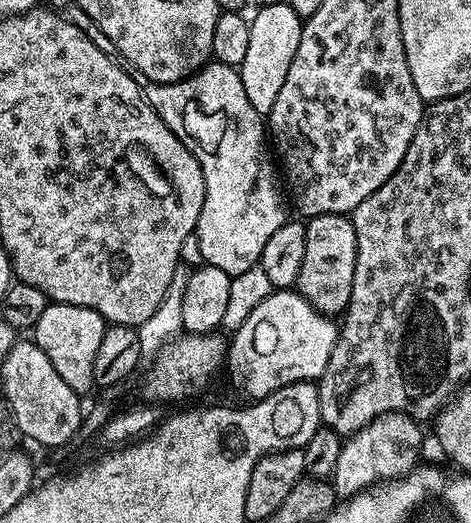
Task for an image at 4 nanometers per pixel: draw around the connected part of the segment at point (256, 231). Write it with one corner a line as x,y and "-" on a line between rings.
209,62
200,71
173,84
159,84
148,80
146,74
142,74
142,70
138,70
138,66
133,64
128,64
126,71
136,84
142,86
144,99
160,115
162,122
166,122
169,130
182,141
186,150
190,150
190,154
194,154
194,158
202,166
204,201
194,233
194,244
196,240
200,247
201,261
218,266
218,270
233,278
239,278
251,268
255,269
259,265
262,250
266,250
266,242
270,242
270,234
274,234
274,230
286,223
286,215
284,216
284,200
276,185
278,168
266,143
266,120
258,114
258,110
254,110
254,106
244,104
246,90
242,90
239,71
231,64

